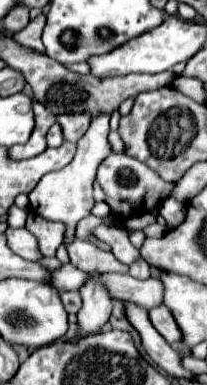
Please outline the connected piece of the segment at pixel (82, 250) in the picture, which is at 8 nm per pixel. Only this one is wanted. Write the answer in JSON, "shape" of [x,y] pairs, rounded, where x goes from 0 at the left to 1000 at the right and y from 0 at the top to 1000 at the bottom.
{"shape":[[[362,621],[362,631],[343,631],[343,642],[324,642],[343,683],[411,704],[411,709],[478,709],[478,704],[575,704],[575,709],[614,709],[614,694],[565,678],[546,668],[546,657],[498,652],[478,642],[459,642],[449,631]]]}

